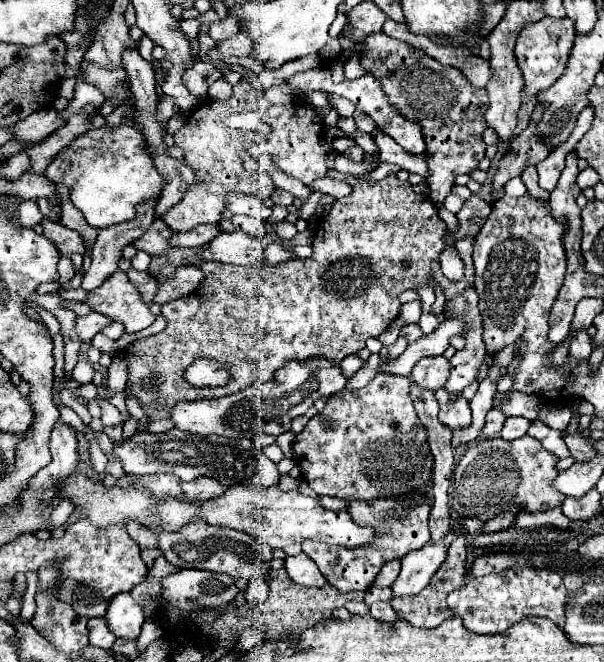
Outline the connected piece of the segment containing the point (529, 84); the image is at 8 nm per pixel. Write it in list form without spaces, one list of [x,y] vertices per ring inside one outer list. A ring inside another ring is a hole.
[[[543,18],[539,22],[527,24],[521,30],[515,44],[515,56],[525,78],[525,86],[523,86],[525,96],[537,96],[539,92],[547,90],[551,84],[559,80],[559,76],[567,68],[573,40],[575,40],[575,28],[573,28],[573,20],[569,18]]]

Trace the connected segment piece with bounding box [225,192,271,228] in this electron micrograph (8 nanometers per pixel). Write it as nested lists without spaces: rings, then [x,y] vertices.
[[[235,192],[235,194],[229,194],[225,200],[227,200],[227,210],[231,210],[233,216],[257,218],[263,222],[263,228],[265,228],[265,221],[271,216],[271,208],[265,206],[259,198]]]

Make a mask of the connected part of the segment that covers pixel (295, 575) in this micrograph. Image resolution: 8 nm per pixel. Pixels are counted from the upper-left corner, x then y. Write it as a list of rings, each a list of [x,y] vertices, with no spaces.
[[[301,552],[297,556],[287,556],[285,558],[285,570],[287,570],[289,578],[301,586],[321,588],[327,584],[327,580],[321,576],[317,564],[305,552]]]

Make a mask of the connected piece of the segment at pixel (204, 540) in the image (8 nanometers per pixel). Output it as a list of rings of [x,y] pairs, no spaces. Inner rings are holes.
[[[197,516],[177,532],[165,532],[161,528],[153,528],[153,534],[157,536],[157,544],[165,560],[169,560],[169,564],[175,564],[179,568],[225,572],[233,578],[247,578],[247,580],[251,578],[263,580],[269,572],[271,548],[267,544],[255,540],[251,534],[243,530],[211,526],[201,516]]]

